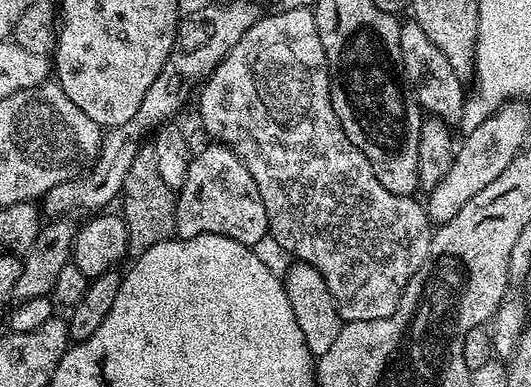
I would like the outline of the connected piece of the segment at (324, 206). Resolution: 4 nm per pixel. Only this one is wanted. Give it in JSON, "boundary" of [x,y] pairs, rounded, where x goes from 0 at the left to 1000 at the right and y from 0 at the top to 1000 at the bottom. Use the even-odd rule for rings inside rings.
{"boundary":[[[458,111],[458,163],[427,173],[427,204],[420,204],[420,171],[411,163],[380,217],[373,238],[375,307],[405,357],[399,362],[429,380],[469,437],[476,468],[484,468],[492,519],[499,519],[505,589],[550,672],[586,680],[605,705],[618,757],[631,773],[640,827],[712,829],[751,796],[763,736],[800,685],[815,576],[787,512],[733,499],[710,468],[687,395],[642,333],[627,271],[612,274],[597,235],[621,214],[618,168],[612,127],[593,132],[593,111]],[[499,137],[510,152],[529,152],[537,266],[544,266],[552,297],[544,333],[525,333],[514,318],[514,349],[492,349],[499,364],[473,370],[469,344],[473,318],[480,318],[484,251],[469,189],[503,183],[495,178]]]}

